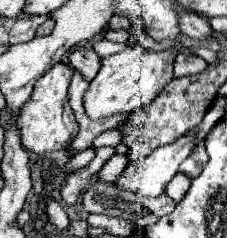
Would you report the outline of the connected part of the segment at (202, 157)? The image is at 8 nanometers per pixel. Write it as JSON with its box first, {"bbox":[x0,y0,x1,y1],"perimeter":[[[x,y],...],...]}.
{"bbox":[178,138,209,178],"perimeter":[[[206,138],[198,145],[198,148],[180,165],[178,172],[184,173],[190,178],[195,178],[200,174],[209,157],[206,152],[204,142]]]}

